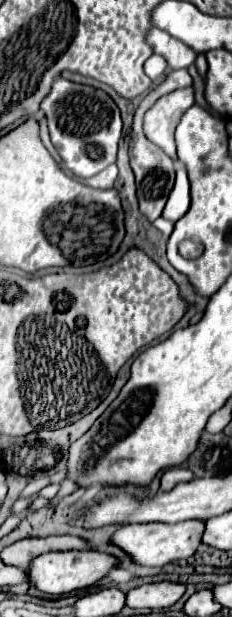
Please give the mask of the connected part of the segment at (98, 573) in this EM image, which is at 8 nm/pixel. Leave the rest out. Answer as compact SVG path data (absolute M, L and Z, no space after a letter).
M71 550L71 552L49 552L49 554L41 554L37 556L35 562L29 564L27 568L27 580L33 588L45 592L45 594L53 594L53 596L61 596L61 594L69 594L73 590L81 590L87 588L91 584L95 584L97 580L101 580L113 566L117 564L117 560L109 554L101 554L95 550Z

